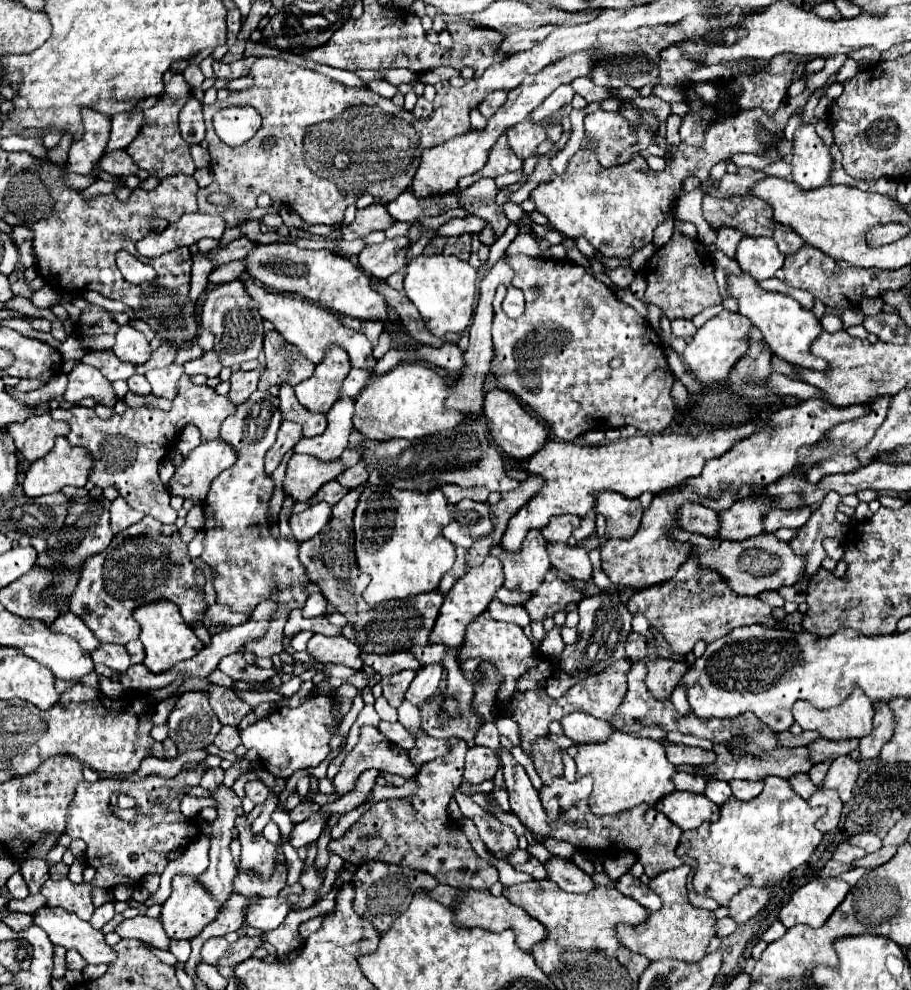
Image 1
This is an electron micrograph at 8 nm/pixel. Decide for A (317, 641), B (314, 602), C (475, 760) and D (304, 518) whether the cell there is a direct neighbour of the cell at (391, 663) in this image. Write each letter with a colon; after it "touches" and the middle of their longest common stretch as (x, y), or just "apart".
A: touches (361, 658)
B: apart
C: apart
D: apart

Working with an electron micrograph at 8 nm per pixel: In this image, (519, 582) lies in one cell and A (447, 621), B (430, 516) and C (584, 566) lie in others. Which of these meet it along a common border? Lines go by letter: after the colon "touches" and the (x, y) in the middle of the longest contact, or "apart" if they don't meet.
A: touches (500, 562)
B: apart
C: touches (548, 555)

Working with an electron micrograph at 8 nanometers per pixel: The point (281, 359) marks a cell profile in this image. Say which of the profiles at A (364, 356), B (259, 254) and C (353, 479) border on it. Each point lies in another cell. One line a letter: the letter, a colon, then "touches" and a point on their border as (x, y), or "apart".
A: touches (295, 347)
B: apart
C: apart

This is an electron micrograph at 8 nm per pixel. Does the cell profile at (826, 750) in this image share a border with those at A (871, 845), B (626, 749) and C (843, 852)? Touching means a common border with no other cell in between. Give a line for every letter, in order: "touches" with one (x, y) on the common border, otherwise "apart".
A: apart
B: apart
C: apart

